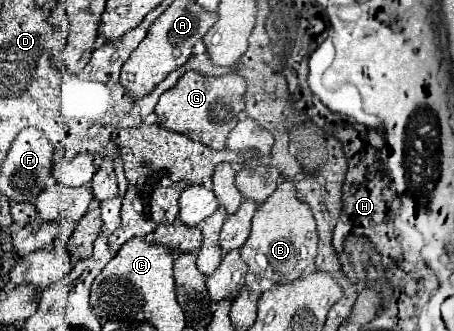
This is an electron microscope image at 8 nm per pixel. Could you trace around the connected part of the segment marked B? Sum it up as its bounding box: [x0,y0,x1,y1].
[241,181,317,283]

